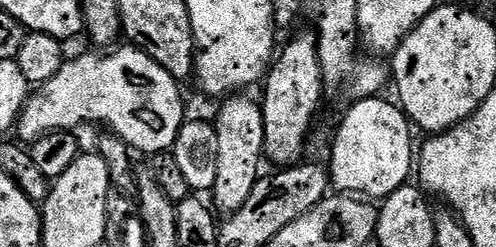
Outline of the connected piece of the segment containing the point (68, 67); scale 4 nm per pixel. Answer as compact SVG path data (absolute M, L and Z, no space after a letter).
M124 45L121 51L116 50L65 61L50 81L39 84L29 94L18 124L25 144L34 144L55 131L72 133L83 123L100 122L101 128L117 135L133 152L145 151L145 156L151 157L175 148L178 133L186 122L184 103L180 100L181 84L136 47Z

